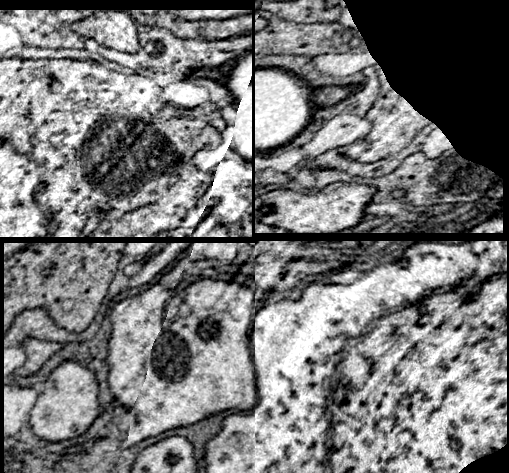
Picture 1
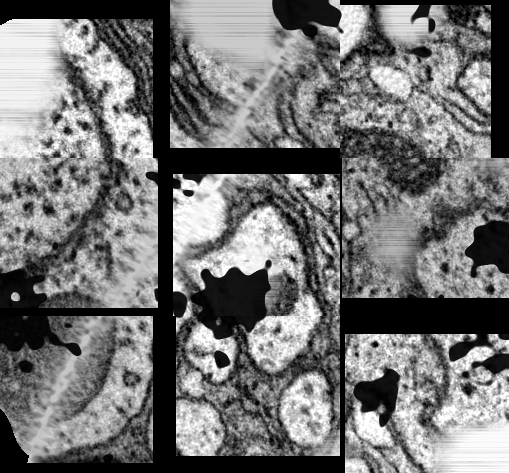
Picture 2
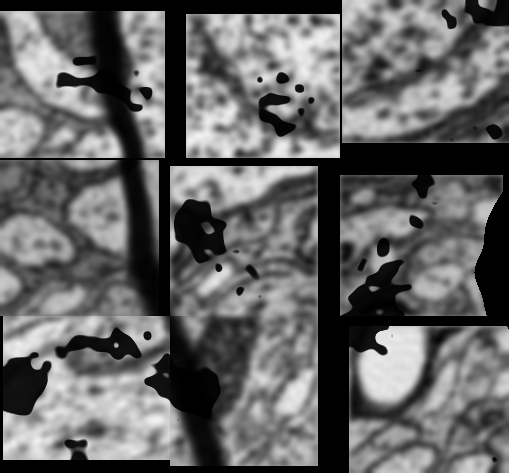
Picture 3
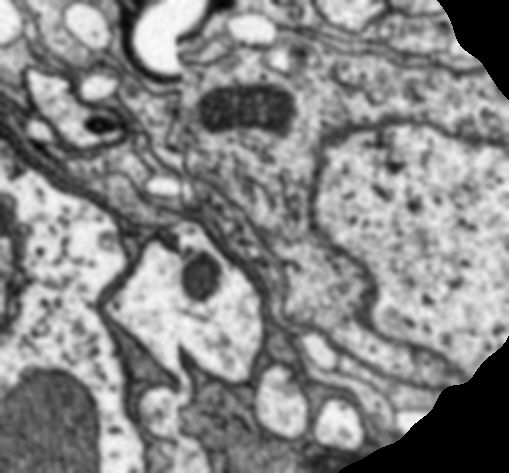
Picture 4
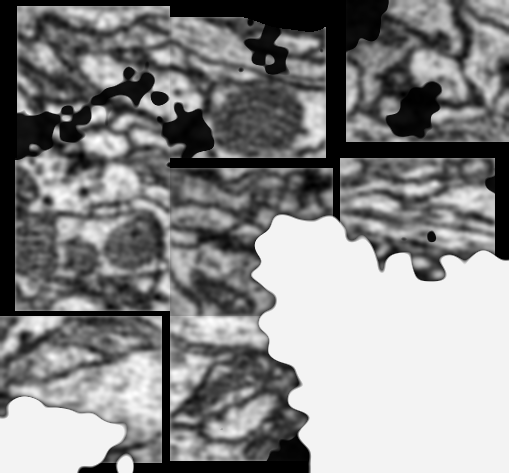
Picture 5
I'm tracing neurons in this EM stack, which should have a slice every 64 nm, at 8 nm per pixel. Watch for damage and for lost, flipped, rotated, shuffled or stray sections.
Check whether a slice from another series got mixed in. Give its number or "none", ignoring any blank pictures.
5

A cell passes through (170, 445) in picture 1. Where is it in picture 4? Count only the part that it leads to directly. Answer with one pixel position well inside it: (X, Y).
(165, 411)

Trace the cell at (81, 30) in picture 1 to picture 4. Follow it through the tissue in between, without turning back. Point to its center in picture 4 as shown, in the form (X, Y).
(349, 6)

